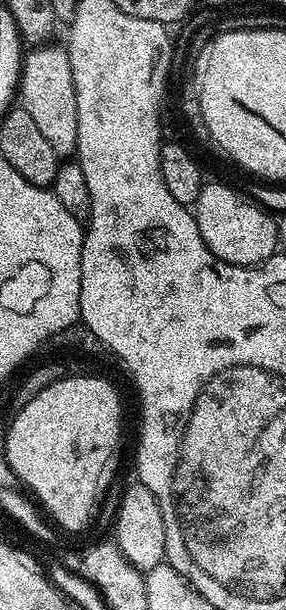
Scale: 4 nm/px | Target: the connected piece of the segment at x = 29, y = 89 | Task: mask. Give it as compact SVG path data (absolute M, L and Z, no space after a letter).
M44 42L32 47L22 57L22 72L17 93L18 103L33 118L37 130L61 158L71 158L77 152L77 94L66 47Z

